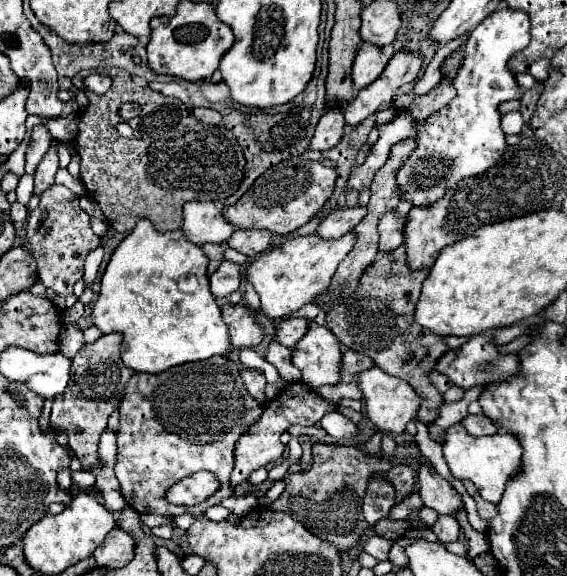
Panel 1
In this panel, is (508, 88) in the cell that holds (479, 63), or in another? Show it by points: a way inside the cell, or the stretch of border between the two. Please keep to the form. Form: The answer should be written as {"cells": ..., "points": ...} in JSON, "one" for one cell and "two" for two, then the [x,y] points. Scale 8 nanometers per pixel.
{"cells":"one","points":[[492,75]]}

